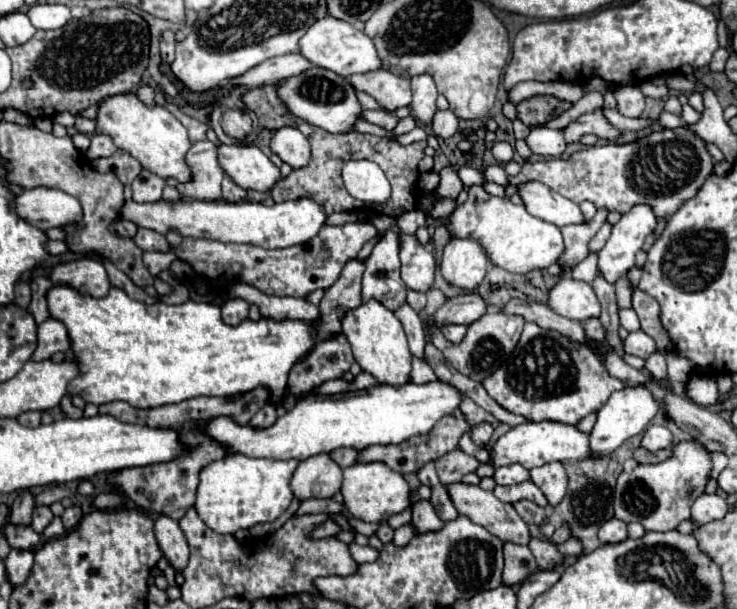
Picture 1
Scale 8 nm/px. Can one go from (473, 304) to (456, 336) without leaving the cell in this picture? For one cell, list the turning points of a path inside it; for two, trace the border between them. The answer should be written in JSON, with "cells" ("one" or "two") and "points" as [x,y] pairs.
{"cells":"two","points":[[441,329],[444,329],[447,325],[450,324],[467,325]]}

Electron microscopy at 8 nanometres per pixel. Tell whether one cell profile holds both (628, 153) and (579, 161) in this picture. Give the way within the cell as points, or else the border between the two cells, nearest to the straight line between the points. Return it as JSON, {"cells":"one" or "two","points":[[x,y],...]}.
{"cells":"one","points":[[622,160],[612,160]]}

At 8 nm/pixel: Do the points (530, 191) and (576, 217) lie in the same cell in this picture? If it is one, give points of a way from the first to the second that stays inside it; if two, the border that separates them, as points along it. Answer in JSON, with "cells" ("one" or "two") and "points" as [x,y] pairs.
{"cells":"one","points":[[551,212]]}

